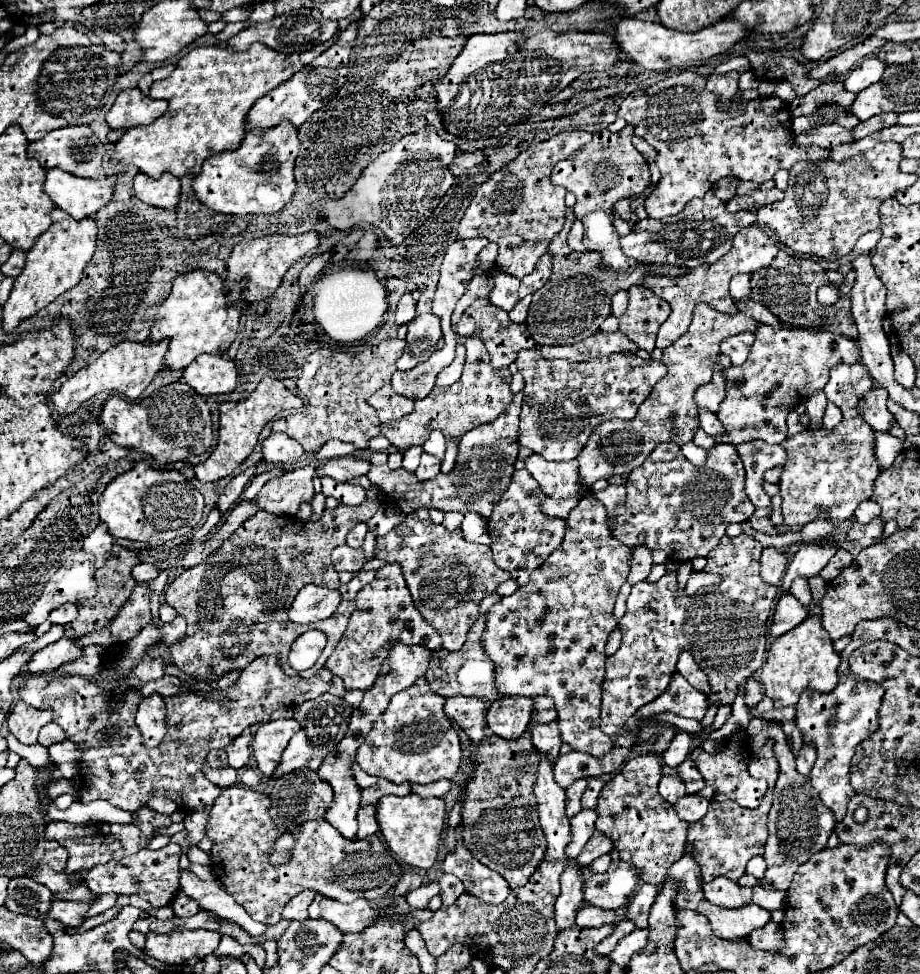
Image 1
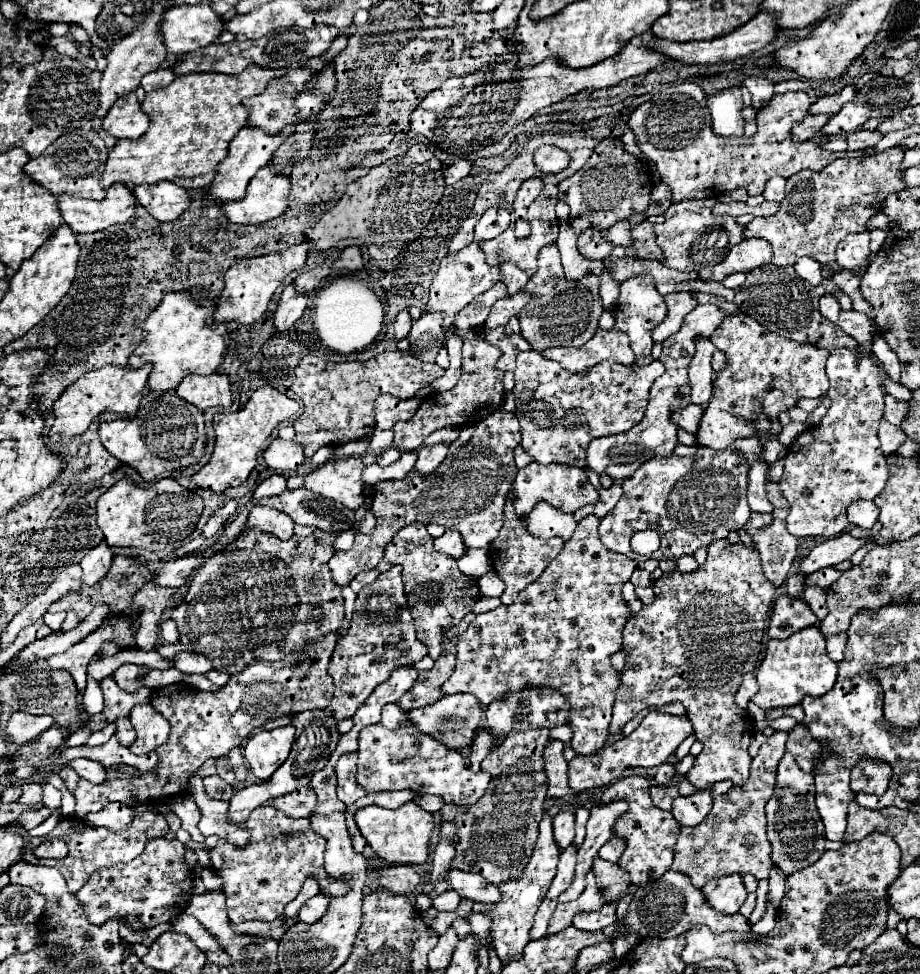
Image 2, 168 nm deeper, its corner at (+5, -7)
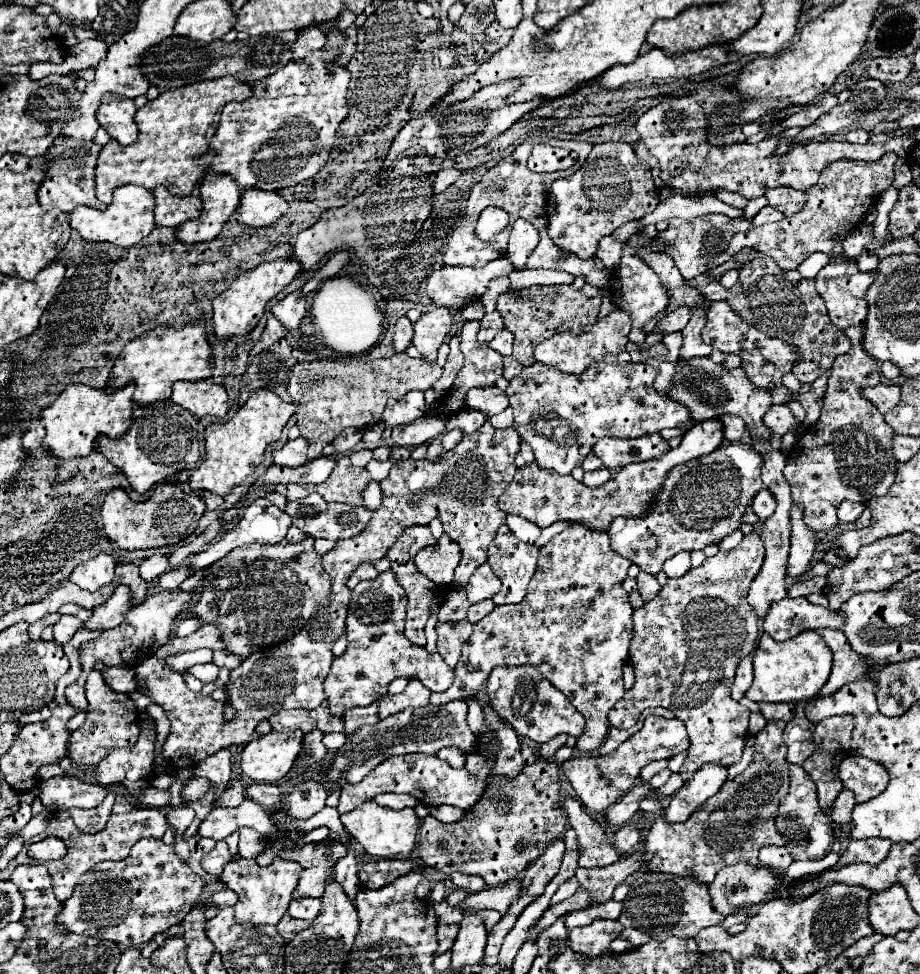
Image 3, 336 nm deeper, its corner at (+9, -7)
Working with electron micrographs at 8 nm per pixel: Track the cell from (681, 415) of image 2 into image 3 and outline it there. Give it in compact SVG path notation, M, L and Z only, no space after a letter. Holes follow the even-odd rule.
M537 362L515 376L505 390L515 414L513 428L533 448L541 468L569 474L583 464L599 438L639 438L663 428L679 428L691 418L687 408L653 388L655 376L653 366L633 362L599 362L583 374L563 374Z

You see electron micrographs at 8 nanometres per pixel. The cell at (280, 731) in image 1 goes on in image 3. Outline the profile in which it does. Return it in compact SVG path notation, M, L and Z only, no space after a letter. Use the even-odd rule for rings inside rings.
M269 732L249 742L241 752L241 770L255 782L277 782L285 778L303 744L303 732Z

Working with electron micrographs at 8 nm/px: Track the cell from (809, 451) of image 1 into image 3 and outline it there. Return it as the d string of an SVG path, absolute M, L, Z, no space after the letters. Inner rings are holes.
M859 344L835 358L831 378L823 398L821 418L801 436L787 456L783 470L791 486L793 500L805 506L805 524L815 532L827 532L837 526L837 506L843 500L867 504L875 496L883 496L895 482L893 428L885 424L883 414L861 396L861 388L879 384L879 364L867 356ZM811 434L811 436L809 436Z

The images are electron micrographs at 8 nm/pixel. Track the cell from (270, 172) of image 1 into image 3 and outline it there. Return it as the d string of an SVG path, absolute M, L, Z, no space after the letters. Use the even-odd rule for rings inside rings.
M253 188L241 196L237 220L253 228L267 228L275 224L287 212L287 208L289 204L279 192L263 192Z

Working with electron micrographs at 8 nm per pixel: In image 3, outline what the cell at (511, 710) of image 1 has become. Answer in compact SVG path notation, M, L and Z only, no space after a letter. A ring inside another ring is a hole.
M497 666L487 678L487 696L489 704L505 718L511 720L511 726L517 734L531 738L537 744L543 744L557 734L565 732L569 736L581 736L585 728L585 720L575 708L571 708L571 702L567 696L563 696L561 690L557 690L547 678L541 676L541 672L535 666Z

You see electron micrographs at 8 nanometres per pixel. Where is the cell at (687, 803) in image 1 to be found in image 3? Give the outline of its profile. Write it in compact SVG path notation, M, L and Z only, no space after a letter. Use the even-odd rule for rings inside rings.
M703 764L691 780L687 780L679 792L671 798L669 808L665 810L667 820L683 822L699 808L705 800L715 796L721 784L727 780L727 766L723 764Z

